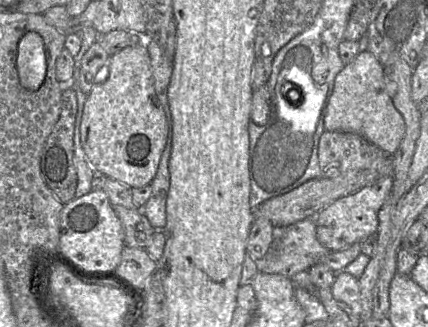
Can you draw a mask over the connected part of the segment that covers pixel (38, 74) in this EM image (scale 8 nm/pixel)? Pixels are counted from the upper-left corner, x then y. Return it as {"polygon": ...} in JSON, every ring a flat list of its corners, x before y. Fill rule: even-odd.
{"polygon":[[33,31,18,42,16,69,21,86,29,91,38,89,46,75,46,55,42,37]]}

